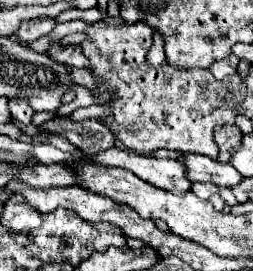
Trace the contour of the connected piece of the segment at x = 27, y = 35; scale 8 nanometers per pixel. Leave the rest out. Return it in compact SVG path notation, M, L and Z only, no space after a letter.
M30 20L30 22L22 22L22 24L20 24L16 36L18 36L22 42L30 44L30 42L34 42L34 40L38 40L38 38L50 34L52 28L54 28L54 22L52 22L52 20Z

